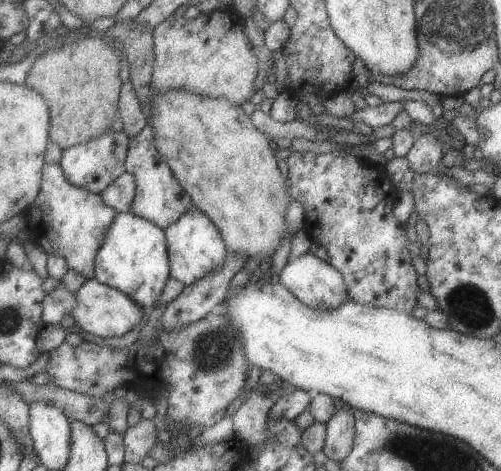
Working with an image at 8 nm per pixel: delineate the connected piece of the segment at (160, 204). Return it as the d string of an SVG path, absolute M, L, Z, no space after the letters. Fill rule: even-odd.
M149 124L144 126L128 142L124 167L125 172L131 173L135 179L135 196L130 211L164 230L184 212L187 212L188 208L191 208L192 202L158 155L154 140L155 133L151 126Z

